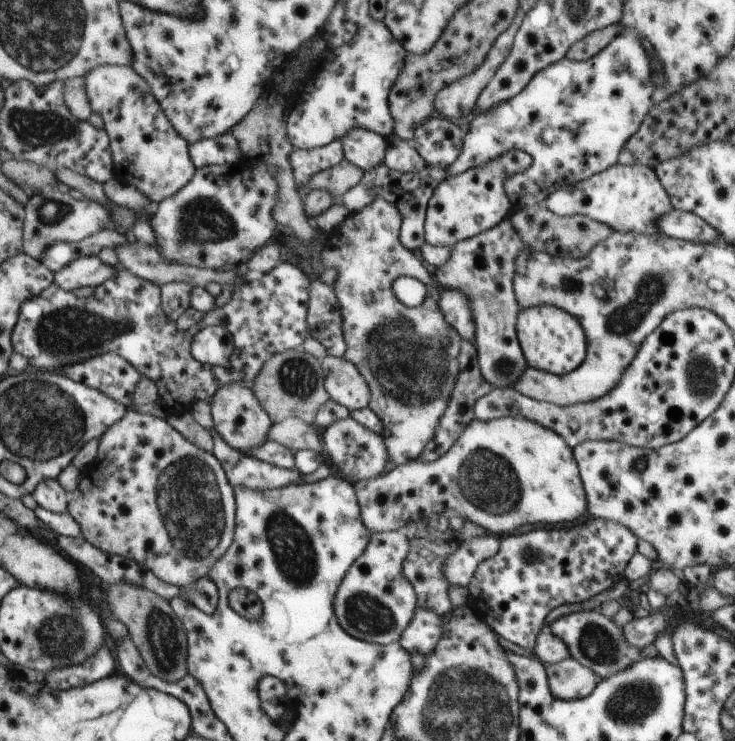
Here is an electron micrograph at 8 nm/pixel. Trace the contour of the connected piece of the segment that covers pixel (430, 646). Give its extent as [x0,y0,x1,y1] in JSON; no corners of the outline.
[400,608,446,656]

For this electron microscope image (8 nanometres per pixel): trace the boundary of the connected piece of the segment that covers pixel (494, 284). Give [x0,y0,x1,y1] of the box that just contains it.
[435,216,528,389]

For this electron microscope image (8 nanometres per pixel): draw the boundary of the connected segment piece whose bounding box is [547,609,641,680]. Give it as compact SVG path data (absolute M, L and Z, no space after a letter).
M596 609L590 610L590 612L580 611L562 616L554 620L547 629L565 642L571 651L571 658L590 667L590 670L594 670L599 680L606 680L612 674L626 670L628 666L632 666L641 658L641 650L626 642L622 627L616 626L611 619L602 616L600 612L596 612Z

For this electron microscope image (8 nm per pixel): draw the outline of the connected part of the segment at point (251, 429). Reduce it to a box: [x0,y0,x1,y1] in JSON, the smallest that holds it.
[211,382,276,455]

